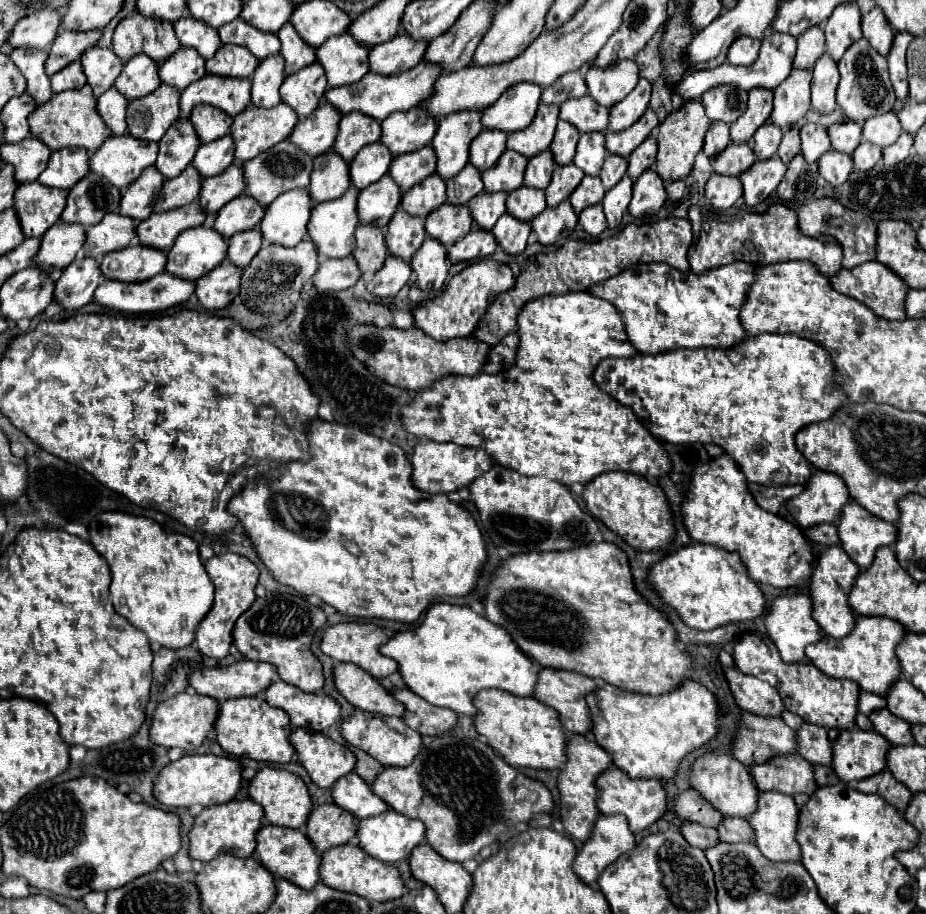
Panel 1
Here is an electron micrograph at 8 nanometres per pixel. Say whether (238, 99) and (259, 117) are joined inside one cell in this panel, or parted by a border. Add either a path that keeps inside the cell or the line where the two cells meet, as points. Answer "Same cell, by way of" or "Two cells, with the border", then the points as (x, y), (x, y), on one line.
Two cells, with the border (233, 117), (238, 116), (241, 112), (244, 112), (250, 105), (252, 105)

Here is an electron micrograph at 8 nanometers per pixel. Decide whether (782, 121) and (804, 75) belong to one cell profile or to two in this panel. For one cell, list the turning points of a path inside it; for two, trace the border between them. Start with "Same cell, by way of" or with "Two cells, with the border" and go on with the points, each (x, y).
Same cell, by way of (792, 97)

